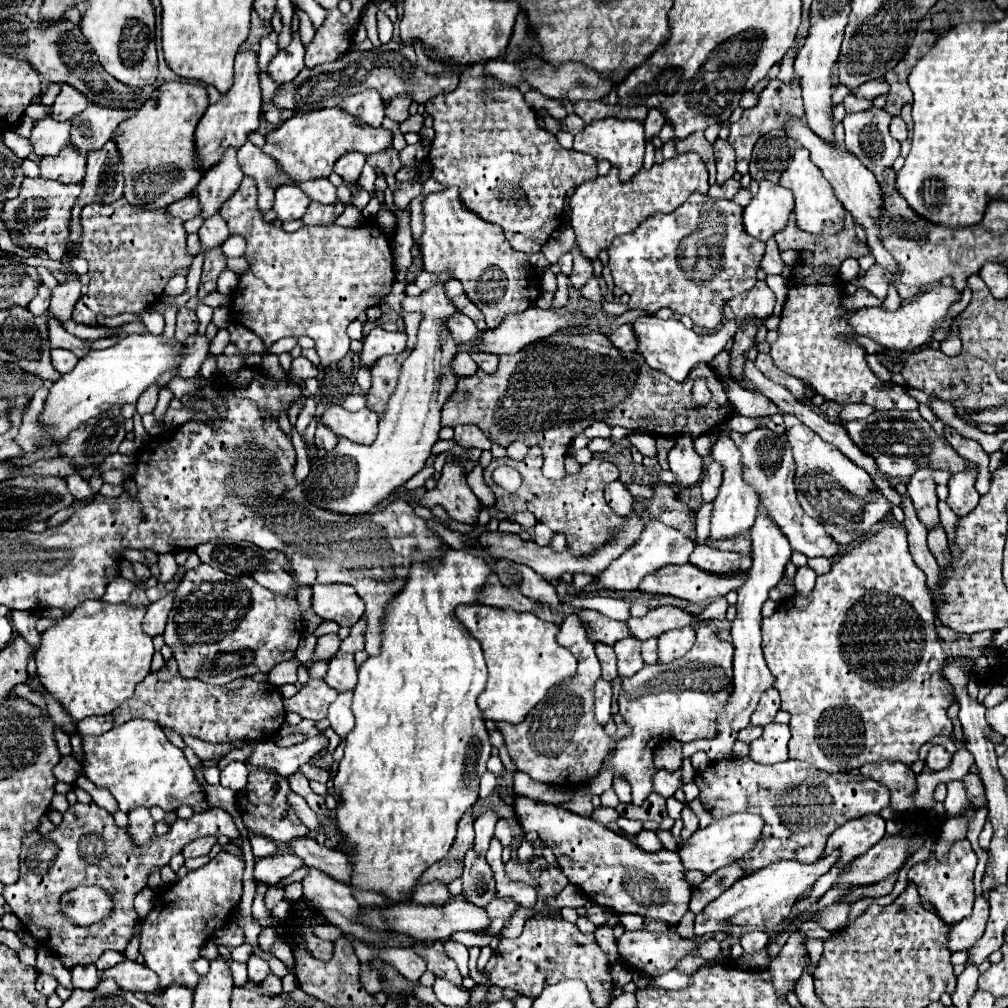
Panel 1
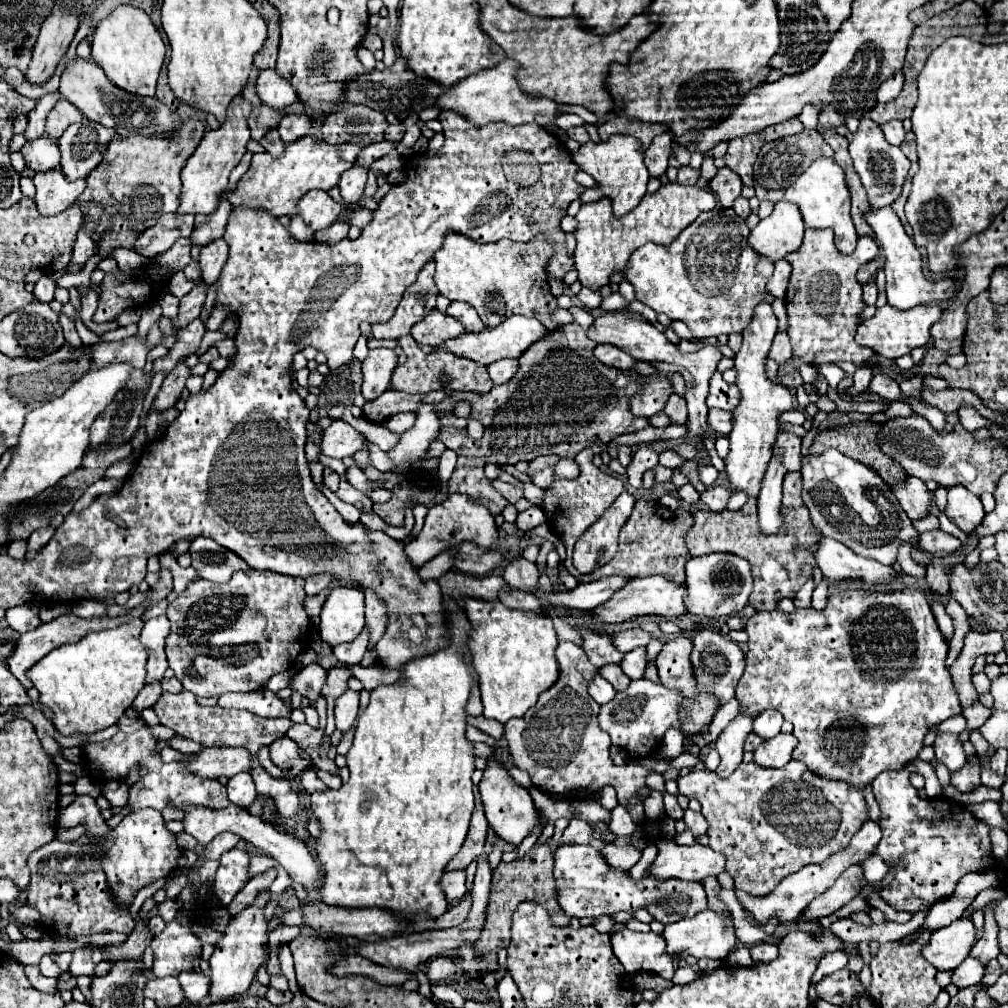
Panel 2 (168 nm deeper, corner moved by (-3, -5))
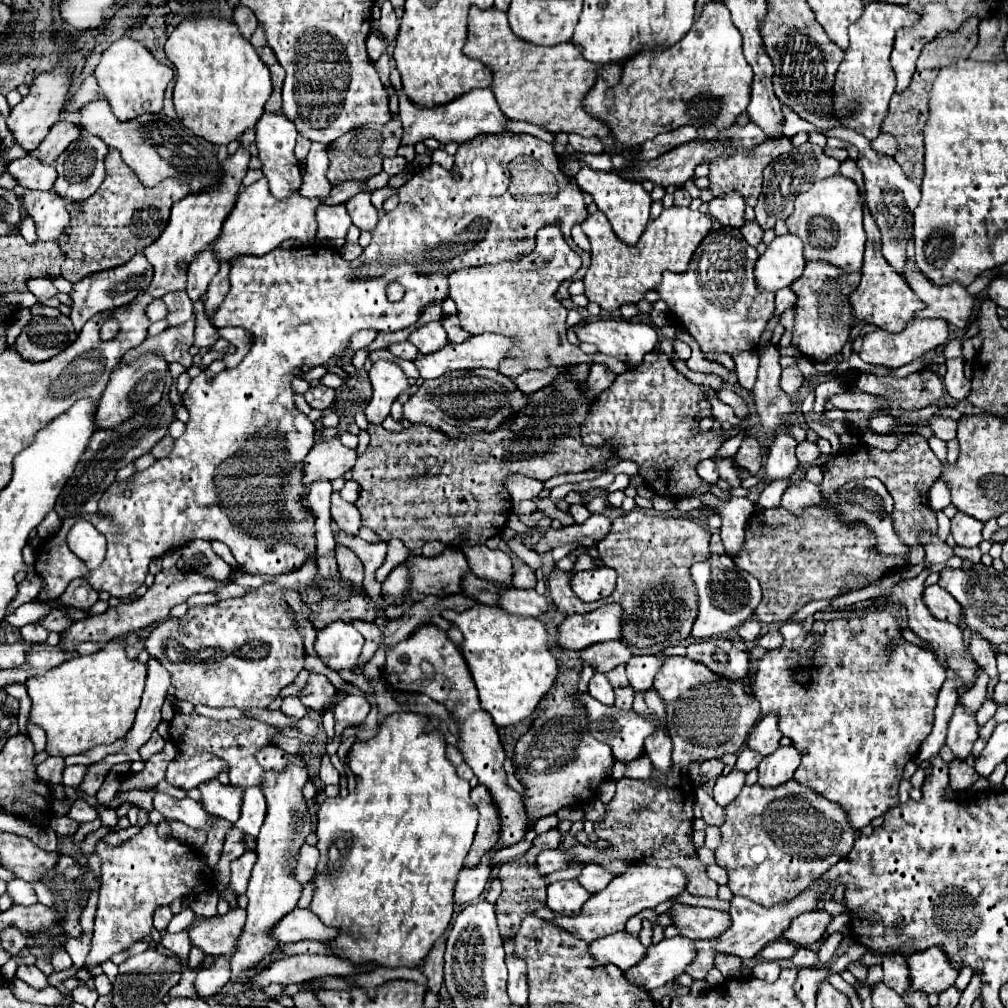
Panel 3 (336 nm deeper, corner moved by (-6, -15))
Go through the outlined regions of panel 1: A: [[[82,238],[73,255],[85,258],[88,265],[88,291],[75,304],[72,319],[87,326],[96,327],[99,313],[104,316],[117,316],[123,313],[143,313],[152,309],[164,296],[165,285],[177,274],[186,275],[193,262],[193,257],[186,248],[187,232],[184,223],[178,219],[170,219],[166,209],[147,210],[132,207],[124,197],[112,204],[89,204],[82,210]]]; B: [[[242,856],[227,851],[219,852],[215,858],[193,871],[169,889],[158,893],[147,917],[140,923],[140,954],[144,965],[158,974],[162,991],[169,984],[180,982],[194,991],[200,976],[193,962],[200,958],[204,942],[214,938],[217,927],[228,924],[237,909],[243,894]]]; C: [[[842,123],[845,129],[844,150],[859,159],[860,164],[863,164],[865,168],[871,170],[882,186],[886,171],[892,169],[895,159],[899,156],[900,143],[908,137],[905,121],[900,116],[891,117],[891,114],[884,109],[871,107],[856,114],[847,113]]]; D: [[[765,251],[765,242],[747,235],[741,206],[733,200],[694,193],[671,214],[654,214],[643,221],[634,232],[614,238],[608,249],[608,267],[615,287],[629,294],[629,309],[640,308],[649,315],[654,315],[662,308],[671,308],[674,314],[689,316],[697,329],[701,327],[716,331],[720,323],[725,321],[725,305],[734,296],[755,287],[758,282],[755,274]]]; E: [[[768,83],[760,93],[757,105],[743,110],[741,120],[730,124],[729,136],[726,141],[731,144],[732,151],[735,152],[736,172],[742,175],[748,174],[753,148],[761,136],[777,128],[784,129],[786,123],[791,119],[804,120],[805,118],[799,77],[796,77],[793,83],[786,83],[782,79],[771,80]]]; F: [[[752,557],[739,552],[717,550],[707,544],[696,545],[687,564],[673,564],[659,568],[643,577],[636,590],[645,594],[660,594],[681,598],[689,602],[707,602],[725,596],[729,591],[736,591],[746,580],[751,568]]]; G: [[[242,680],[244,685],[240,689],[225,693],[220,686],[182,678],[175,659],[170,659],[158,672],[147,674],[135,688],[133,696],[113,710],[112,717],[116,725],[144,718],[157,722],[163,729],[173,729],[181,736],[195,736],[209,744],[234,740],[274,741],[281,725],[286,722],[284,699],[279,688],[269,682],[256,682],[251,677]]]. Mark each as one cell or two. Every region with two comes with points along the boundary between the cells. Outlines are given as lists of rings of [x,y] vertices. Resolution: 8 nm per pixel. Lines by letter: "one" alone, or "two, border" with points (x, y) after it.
A: one
B: one
C: two, border (892, 117), (888, 123), (888, 131), (892, 137), (900, 142)
D: one
E: one
F: two, border (688, 563), (694, 565), (699, 570), (708, 571), (711, 574), (746, 573)
G: one

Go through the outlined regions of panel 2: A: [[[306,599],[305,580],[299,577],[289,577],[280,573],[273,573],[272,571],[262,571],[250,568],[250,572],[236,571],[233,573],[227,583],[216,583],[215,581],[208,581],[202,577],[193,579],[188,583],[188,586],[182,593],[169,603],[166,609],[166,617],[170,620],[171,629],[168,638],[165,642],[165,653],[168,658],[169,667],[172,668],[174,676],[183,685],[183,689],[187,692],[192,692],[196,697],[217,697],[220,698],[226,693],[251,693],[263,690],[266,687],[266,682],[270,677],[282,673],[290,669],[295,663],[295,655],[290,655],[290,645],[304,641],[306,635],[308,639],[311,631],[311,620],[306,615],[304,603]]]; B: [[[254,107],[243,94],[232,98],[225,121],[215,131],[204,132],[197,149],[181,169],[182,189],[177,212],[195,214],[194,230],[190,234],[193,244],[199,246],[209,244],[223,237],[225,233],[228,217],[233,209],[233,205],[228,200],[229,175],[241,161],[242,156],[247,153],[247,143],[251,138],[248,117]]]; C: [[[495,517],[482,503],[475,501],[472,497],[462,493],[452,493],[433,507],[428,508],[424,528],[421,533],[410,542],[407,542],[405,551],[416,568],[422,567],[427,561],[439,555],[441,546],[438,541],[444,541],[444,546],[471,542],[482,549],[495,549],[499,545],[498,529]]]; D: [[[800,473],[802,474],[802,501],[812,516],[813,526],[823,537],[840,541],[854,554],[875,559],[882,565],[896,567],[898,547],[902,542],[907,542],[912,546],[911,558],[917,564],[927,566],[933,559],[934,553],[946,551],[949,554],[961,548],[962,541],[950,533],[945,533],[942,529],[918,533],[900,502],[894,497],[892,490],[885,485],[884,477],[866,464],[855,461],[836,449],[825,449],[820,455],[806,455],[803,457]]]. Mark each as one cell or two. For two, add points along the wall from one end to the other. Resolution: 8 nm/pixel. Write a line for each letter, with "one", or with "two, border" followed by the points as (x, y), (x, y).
A: one
B: two, border (227, 191), (219, 197), (217, 206), (212, 212), (195, 214)
C: one
D: two, border (919, 533), (917, 544), (924, 551), (930, 552), (933, 555)

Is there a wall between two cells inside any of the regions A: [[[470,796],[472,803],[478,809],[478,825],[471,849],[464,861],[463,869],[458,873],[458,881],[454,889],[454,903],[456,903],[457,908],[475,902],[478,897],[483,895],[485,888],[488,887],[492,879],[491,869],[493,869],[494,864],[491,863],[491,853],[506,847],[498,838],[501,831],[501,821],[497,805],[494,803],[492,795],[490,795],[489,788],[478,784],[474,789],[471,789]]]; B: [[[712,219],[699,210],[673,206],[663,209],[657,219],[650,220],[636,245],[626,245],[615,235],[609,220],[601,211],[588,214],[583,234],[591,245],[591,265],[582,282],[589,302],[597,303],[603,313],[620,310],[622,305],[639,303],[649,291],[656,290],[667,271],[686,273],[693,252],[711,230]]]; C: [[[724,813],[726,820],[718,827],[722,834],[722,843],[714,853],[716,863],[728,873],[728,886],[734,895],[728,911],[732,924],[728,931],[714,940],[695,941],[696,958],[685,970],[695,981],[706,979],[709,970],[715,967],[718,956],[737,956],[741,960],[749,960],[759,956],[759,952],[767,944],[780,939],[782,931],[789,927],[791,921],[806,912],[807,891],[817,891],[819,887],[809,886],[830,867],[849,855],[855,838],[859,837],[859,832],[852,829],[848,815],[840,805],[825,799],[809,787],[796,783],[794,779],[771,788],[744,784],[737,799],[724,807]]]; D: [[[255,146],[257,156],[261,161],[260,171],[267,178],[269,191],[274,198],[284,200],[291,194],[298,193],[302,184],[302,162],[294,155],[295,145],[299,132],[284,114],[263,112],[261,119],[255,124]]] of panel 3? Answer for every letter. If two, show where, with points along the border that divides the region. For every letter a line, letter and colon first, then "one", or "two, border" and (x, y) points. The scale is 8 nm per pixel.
A: two, border (498, 838), (477, 864), (474, 866), (464, 866)
B: one
C: two, border (809, 887), (792, 899), (782, 900), (771, 906), (762, 906), (745, 896), (734, 896)
D: one

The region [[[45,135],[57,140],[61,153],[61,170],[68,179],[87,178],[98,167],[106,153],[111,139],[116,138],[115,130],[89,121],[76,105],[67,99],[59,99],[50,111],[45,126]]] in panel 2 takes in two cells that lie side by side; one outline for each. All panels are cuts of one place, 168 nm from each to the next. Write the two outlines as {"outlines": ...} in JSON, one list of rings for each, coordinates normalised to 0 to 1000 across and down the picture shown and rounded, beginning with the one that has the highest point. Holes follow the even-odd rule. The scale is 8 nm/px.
{"outlines":[[[[59,98],[50,110],[45,125],[45,134],[58,139],[67,125],[81,120],[82,113],[75,104],[69,103],[66,98]]],[[[82,116],[81,120],[67,125],[57,139],[61,152],[61,169],[67,178],[77,179],[86,177],[97,166],[105,152],[105,147],[110,138],[115,137],[114,129],[99,125]]]]}

